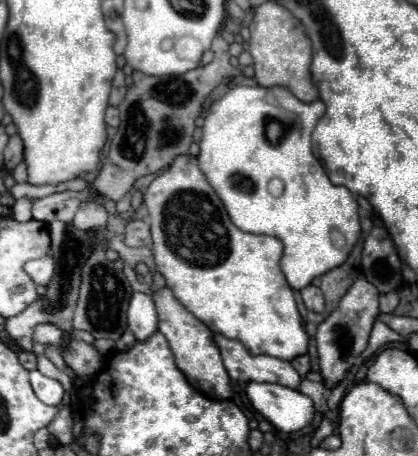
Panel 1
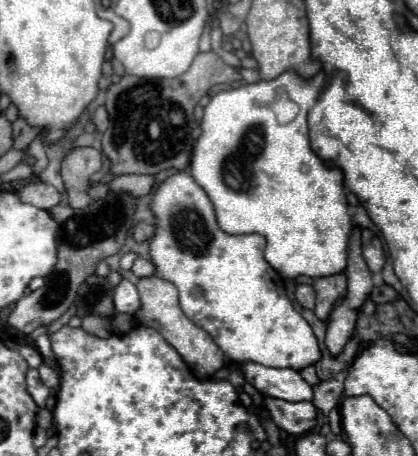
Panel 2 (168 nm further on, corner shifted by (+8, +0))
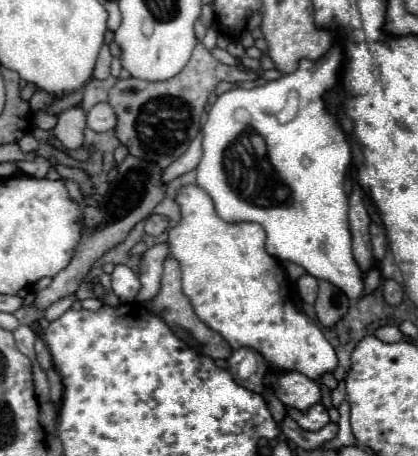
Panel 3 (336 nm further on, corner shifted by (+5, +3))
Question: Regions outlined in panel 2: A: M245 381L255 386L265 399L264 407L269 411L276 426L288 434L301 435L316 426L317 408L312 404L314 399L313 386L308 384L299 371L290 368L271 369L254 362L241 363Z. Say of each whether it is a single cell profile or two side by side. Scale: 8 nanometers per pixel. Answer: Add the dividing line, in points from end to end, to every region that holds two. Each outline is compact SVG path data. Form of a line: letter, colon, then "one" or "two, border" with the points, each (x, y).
A: two, border (264, 398), (276, 397), (287, 401), (311, 401)

